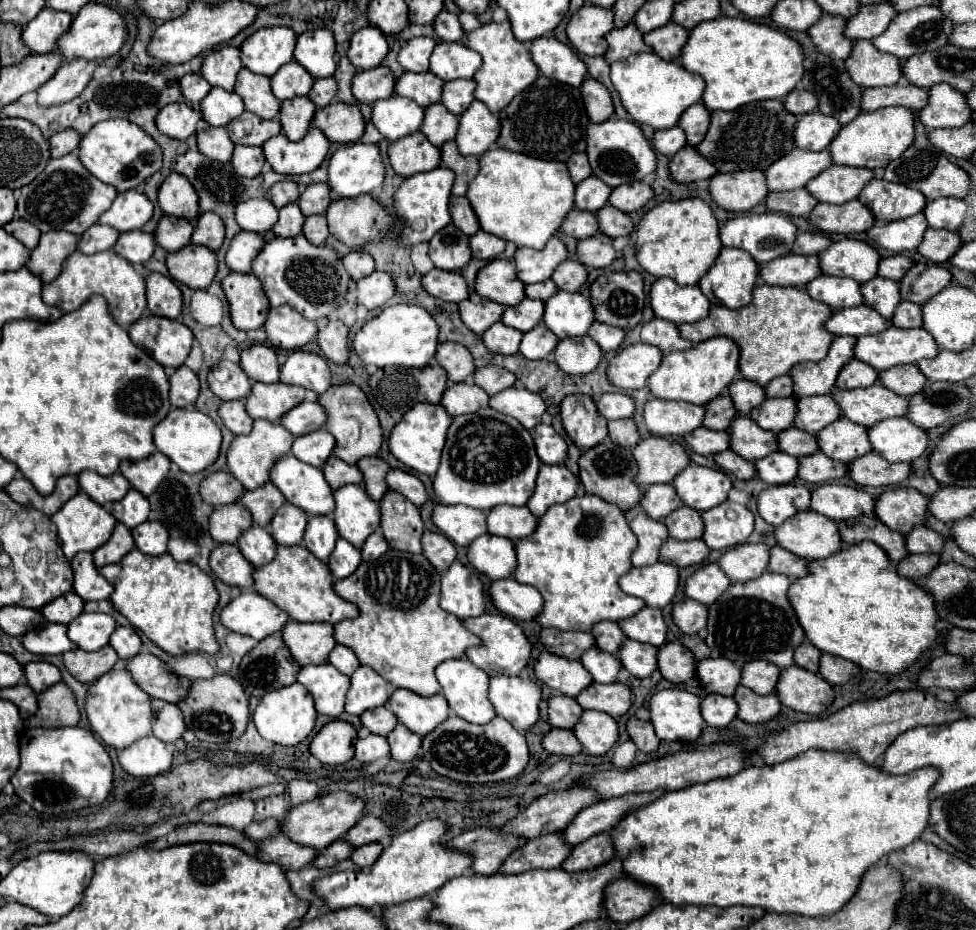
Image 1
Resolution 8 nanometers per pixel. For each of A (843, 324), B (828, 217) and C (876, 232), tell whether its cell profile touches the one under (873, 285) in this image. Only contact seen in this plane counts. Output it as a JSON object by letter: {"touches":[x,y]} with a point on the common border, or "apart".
{"A":{"touches":[875,311]},"B":"apart","C":"apart"}

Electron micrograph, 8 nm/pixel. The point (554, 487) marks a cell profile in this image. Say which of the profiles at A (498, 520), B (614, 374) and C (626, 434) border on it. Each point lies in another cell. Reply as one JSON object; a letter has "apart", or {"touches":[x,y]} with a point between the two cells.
{"A":{"touches":[530,512]},"B":"apart","C":"apart"}

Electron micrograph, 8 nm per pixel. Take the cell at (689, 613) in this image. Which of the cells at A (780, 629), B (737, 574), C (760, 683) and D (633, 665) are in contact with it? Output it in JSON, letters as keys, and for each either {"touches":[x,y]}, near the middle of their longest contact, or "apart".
{"A":{"touches":[706,619]},"B":"apart","C":"apart","D":"apart"}

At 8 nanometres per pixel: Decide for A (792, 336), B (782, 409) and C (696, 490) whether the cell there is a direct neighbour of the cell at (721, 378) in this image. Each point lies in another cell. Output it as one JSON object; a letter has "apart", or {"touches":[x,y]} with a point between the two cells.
{"A":{"touches":[732,341]},"B":"apart","C":"apart"}

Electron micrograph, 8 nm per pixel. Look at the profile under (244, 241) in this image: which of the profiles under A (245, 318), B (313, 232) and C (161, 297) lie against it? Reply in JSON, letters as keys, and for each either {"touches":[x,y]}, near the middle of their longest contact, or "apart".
{"A":{"touches":[241,272]},"B":"apart","C":"apart"}

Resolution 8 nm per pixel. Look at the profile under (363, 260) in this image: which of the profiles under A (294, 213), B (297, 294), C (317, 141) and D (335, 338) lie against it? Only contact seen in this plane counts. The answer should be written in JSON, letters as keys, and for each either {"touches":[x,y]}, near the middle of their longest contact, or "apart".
{"A":"apart","B":{"touches":[346,271]},"C":"apart","D":"apart"}

